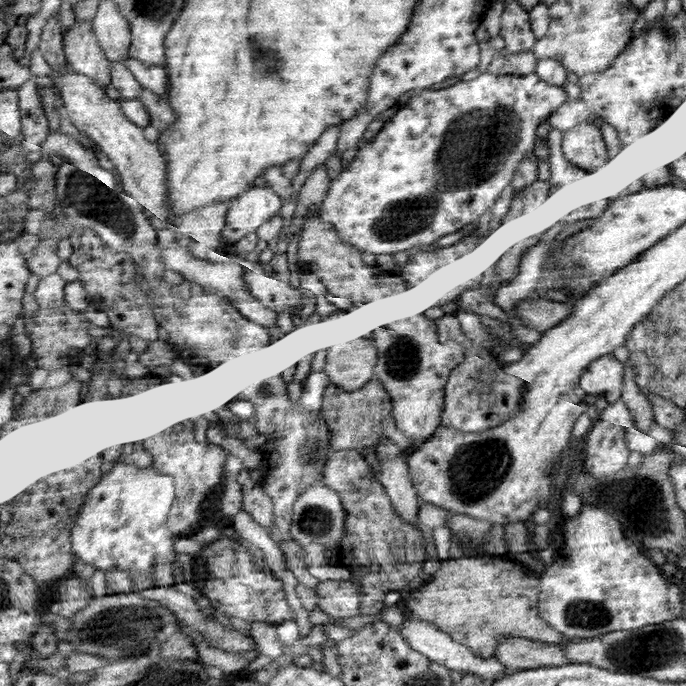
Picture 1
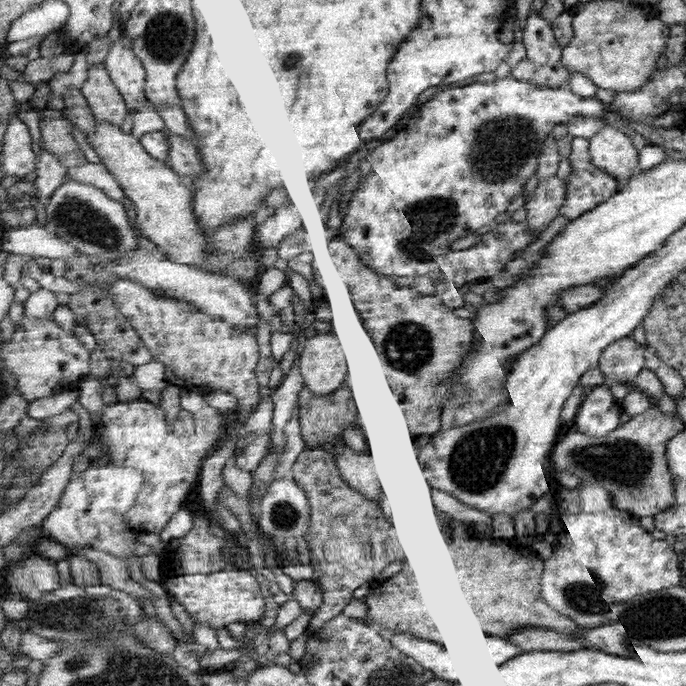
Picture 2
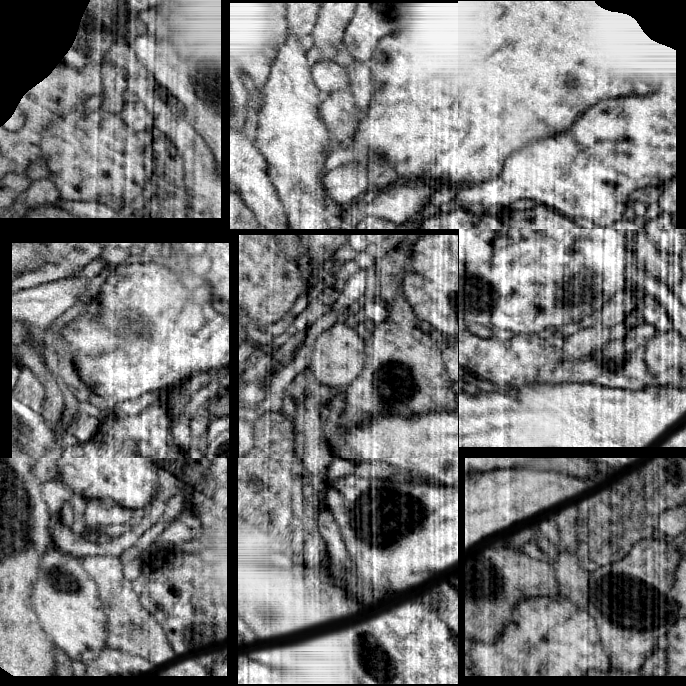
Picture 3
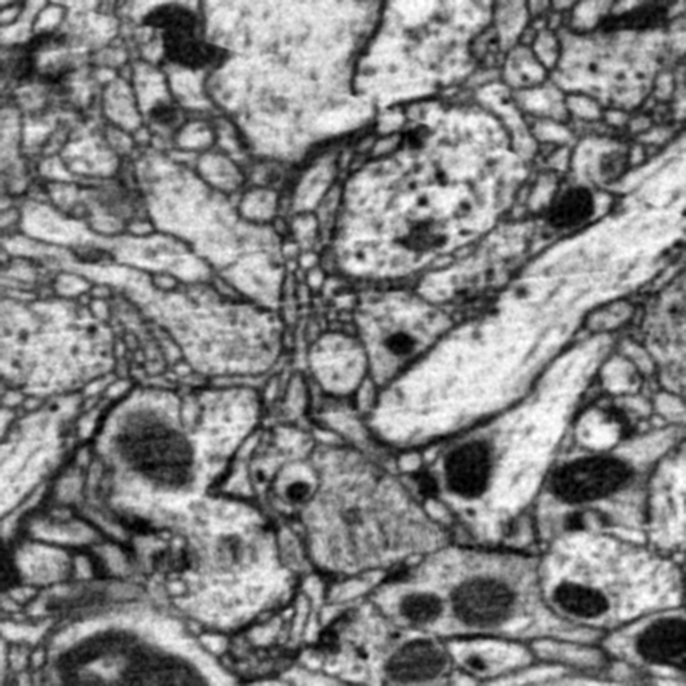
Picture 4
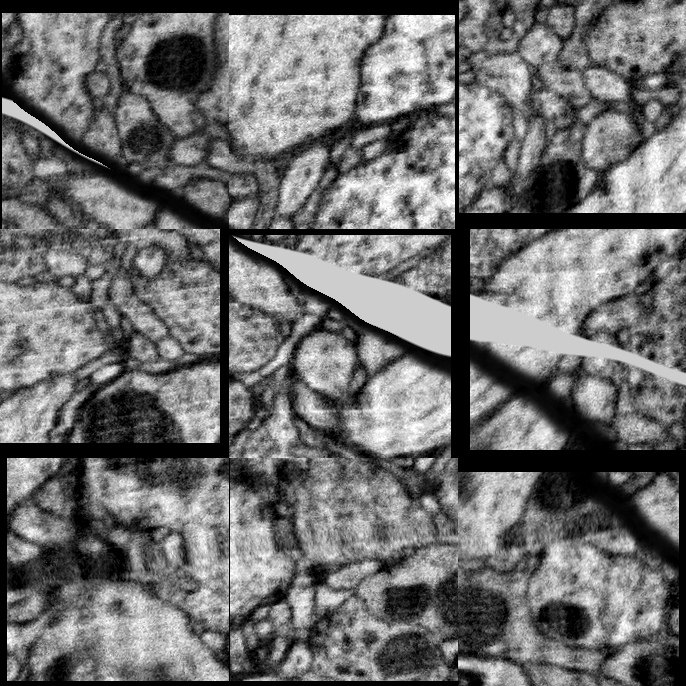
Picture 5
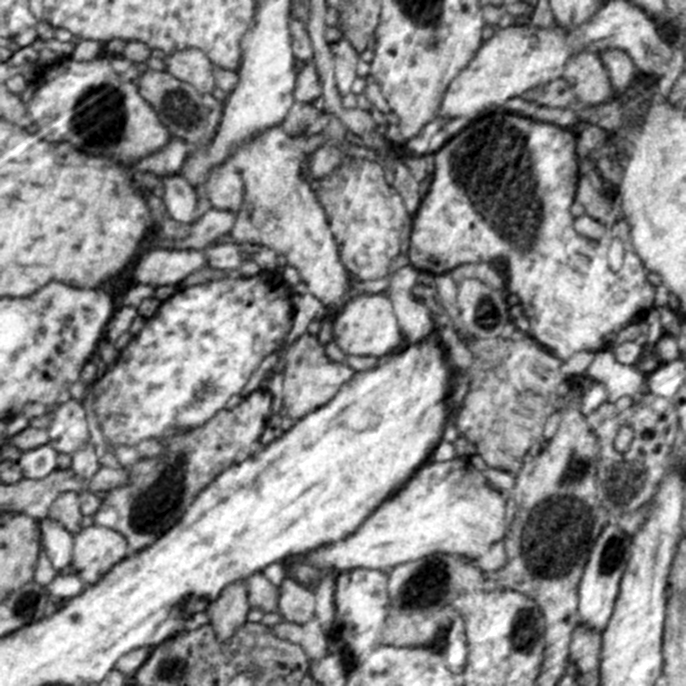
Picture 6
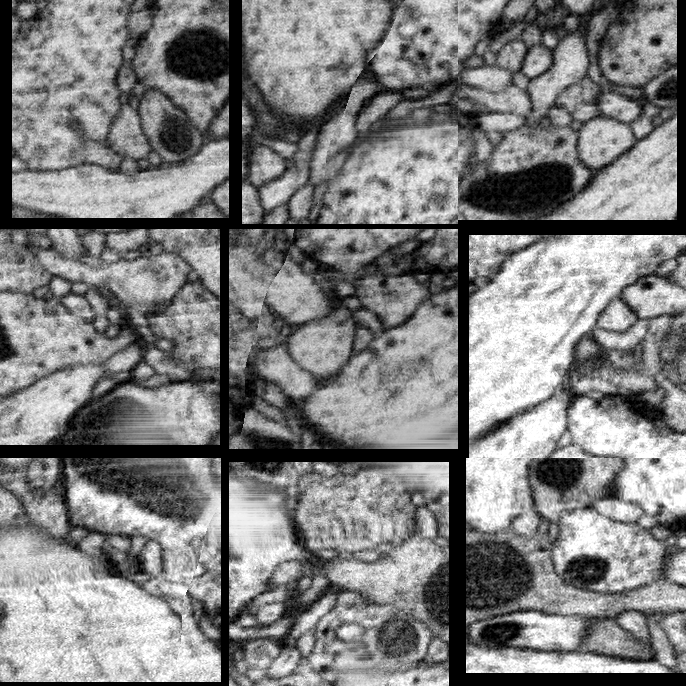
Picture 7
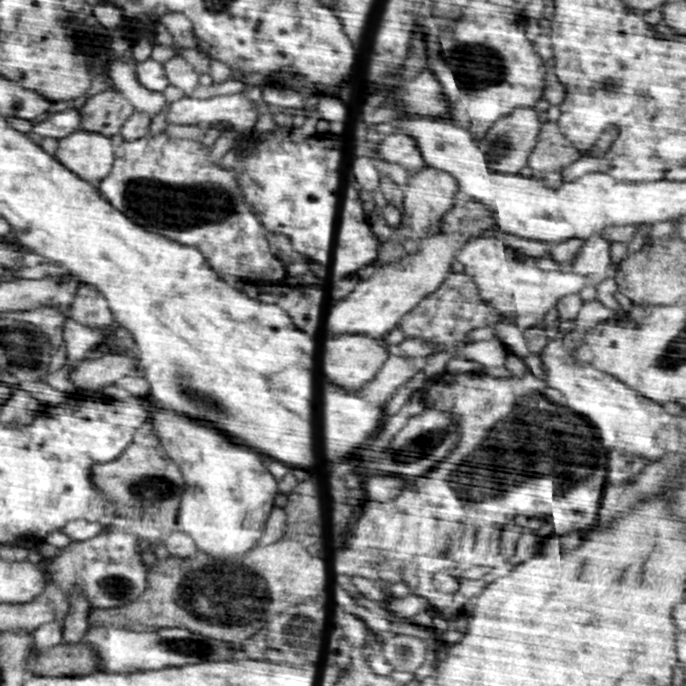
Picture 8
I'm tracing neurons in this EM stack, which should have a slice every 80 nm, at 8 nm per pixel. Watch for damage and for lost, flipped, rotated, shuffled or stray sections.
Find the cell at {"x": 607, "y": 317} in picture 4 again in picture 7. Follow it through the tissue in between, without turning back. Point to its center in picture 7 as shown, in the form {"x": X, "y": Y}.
{"x": 650, "y": 297}

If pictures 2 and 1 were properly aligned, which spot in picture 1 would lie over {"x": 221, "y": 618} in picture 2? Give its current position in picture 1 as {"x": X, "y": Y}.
{"x": 247, "y": 620}

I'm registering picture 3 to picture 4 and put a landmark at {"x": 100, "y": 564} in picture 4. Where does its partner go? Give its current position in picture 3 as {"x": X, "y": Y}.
{"x": 25, "y": 389}

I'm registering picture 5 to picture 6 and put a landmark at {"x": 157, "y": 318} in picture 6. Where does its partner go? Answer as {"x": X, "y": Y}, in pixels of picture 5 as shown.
{"x": 363, "y": 167}

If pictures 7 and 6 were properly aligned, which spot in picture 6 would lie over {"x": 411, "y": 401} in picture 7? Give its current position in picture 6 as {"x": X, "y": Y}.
{"x": 401, "y": 426}

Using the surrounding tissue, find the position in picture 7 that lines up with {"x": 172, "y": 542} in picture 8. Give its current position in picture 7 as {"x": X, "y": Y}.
{"x": 535, "y": 526}

